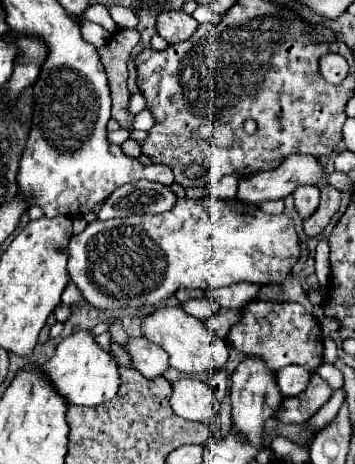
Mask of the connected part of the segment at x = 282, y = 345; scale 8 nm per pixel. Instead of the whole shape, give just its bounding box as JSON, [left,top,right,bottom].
[228,301,322,371]

